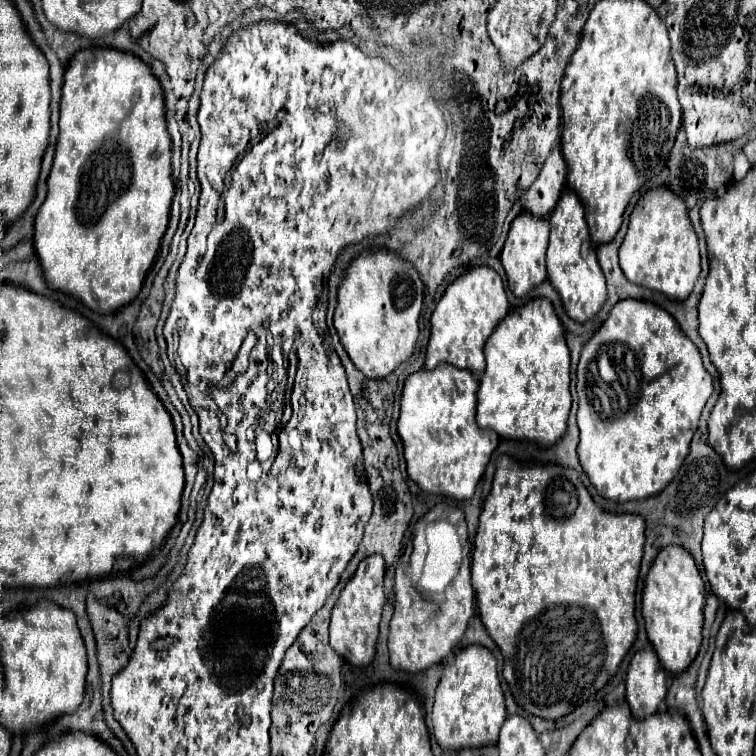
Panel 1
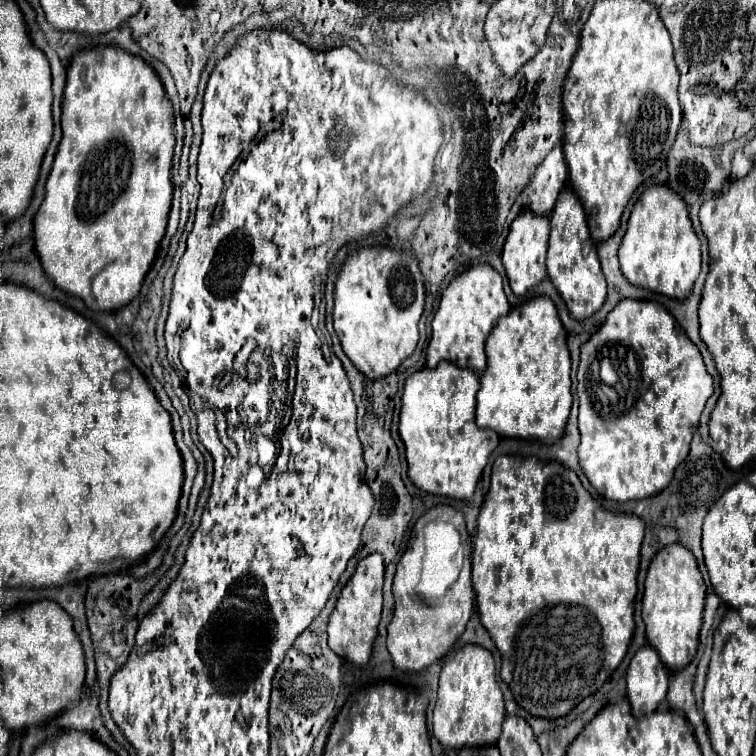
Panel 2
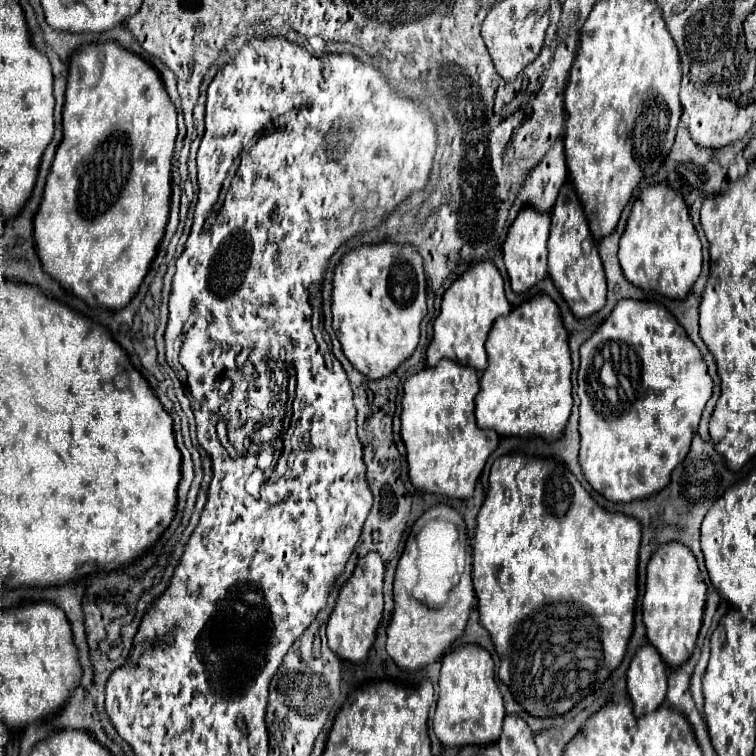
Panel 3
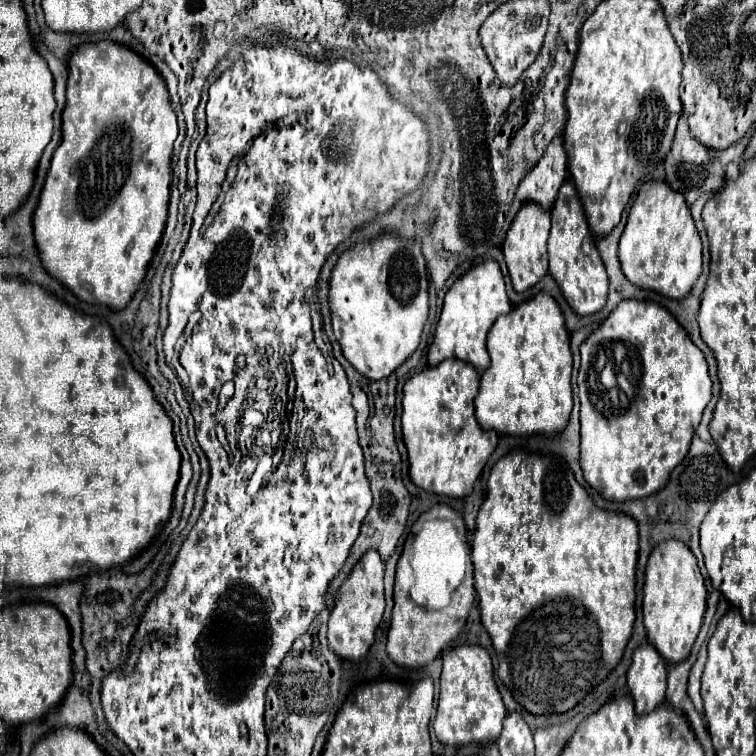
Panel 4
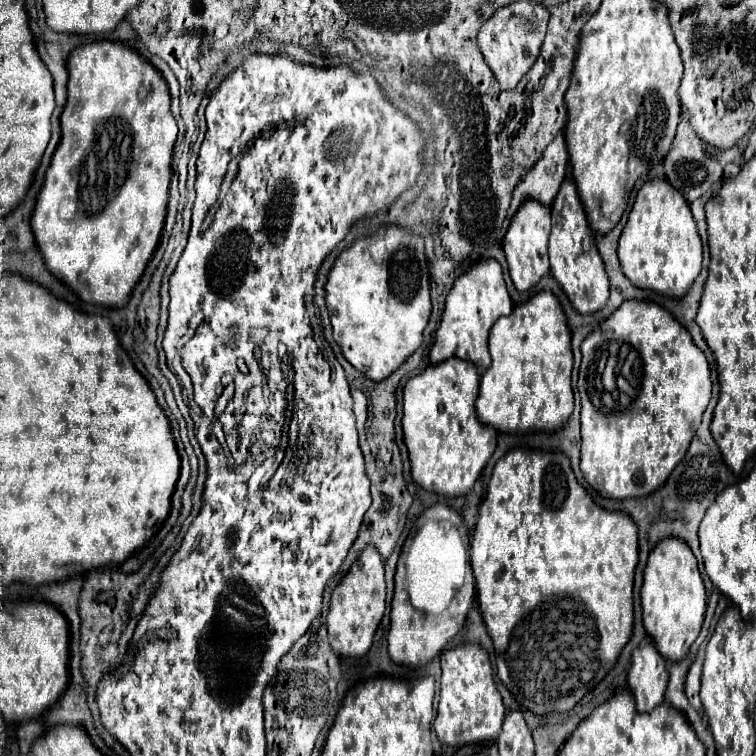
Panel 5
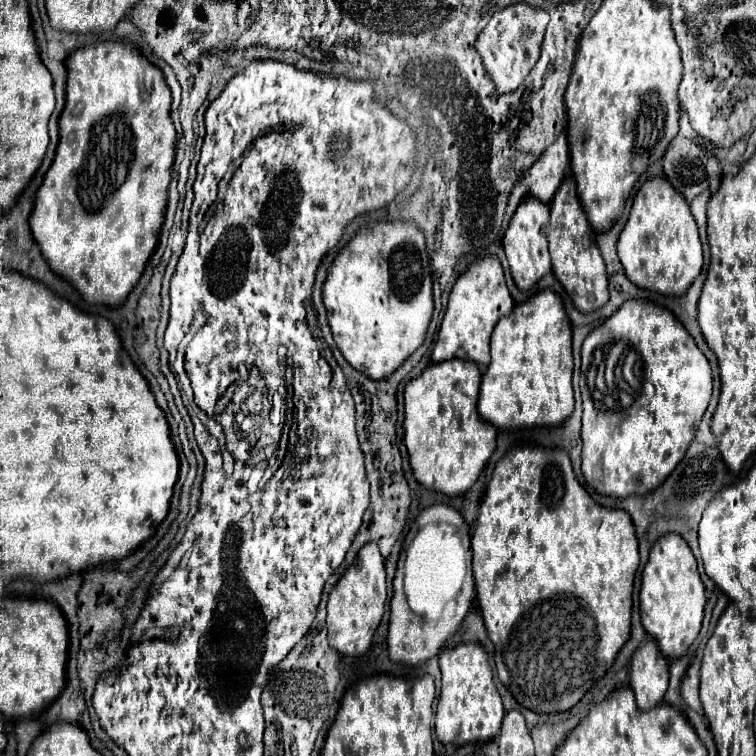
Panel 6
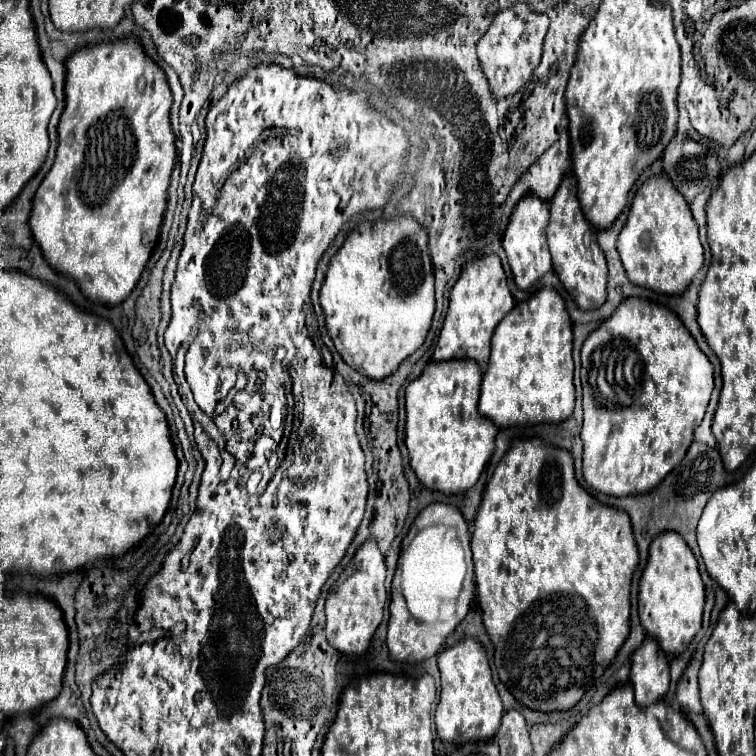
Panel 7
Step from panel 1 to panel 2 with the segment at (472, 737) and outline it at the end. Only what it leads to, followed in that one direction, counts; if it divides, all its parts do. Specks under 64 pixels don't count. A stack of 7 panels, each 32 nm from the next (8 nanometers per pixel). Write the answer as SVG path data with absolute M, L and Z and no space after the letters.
M466 644L448 654L442 666L438 700L432 716L432 730L438 742L448 748L496 744L502 732L504 716L504 698L496 682L496 664L492 654L476 644Z

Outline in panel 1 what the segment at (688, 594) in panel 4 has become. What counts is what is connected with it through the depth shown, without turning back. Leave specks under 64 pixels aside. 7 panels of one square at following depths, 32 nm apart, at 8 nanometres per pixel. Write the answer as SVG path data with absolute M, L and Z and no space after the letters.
M666 546L660 550L644 582L642 616L646 622L648 640L654 646L660 664L670 674L684 672L698 654L704 624L704 590L704 580L696 568L696 562L688 556L688 552L684 552L684 548Z

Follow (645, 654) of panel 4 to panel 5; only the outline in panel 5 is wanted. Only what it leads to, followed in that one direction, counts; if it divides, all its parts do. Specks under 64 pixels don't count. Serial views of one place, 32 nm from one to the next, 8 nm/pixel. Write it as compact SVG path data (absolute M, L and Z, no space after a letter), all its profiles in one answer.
M644 642L632 654L632 666L628 670L628 686L636 700L638 712L650 712L664 702L668 686L666 658L660 656L654 642Z

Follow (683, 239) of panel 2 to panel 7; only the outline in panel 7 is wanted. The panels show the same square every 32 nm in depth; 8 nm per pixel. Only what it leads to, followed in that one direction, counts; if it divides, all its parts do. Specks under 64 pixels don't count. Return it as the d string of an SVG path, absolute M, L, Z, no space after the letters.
M656 174L636 192L628 220L618 236L618 252L632 284L662 294L682 294L702 268L704 252L698 240L698 226L688 202L676 192L676 186L668 176Z

